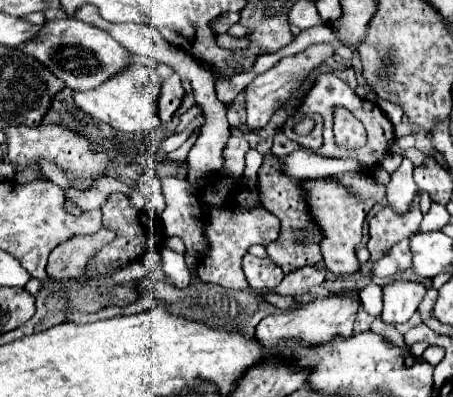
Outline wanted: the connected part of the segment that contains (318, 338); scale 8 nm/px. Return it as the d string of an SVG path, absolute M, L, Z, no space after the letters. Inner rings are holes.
M344 289L344 293L334 293L330 297L318 297L310 303L300 303L288 313L264 317L256 327L256 337L260 337L260 343L268 349L272 349L282 339L300 339L306 345L322 345L328 343L334 335L350 337L358 307L358 289Z

